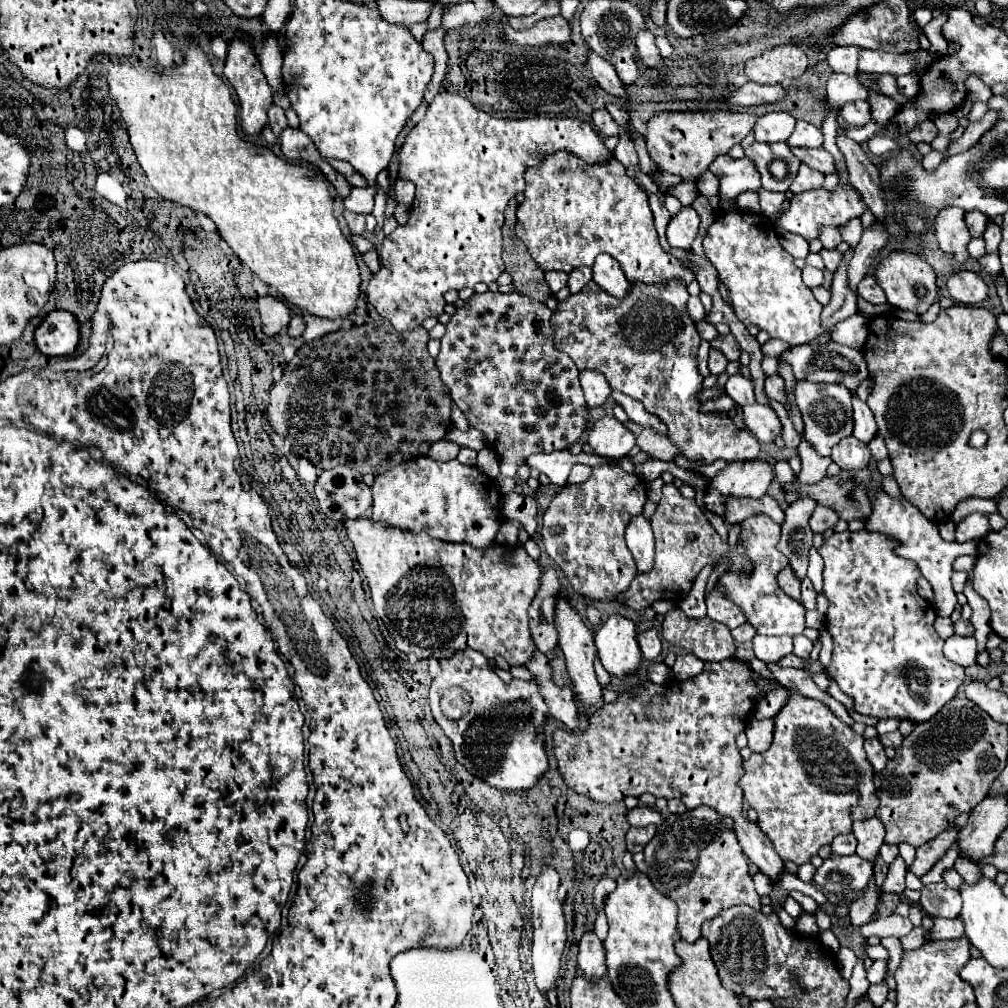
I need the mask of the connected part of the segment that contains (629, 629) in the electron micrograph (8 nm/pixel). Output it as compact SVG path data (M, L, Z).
M609 616L595 634L599 662L619 680L633 676L643 658L635 636L635 624L623 616Z

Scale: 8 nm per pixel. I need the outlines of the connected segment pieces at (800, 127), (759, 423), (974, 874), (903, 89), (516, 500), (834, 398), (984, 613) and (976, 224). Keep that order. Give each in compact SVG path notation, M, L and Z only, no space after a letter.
M797 120L793 134L787 140L789 146L799 146L799 148L819 148L823 146L823 134L821 128L805 122L805 120Z
M751 404L741 408L741 416L745 428L759 440L759 442L773 442L781 430L781 422L777 414L761 404Z
M961 856L957 858L953 867L967 883L975 883L981 876L980 867Z
M903 75L897 77L899 91L907 98L916 97L920 89L920 78L913 75Z
M507 494L501 498L501 515L505 519L523 522L525 530L533 538L537 532L537 506L533 496L525 494Z
M801 380L795 386L795 402L803 418L803 438L809 444L823 444L823 456L829 456L829 450L851 434L851 392L847 388Z
M969 574L969 580L965 584L965 596L967 596L967 602L973 610L971 622L975 626L975 638L977 638L977 644L979 644L979 652L983 652L985 642L987 642L987 634L991 632L991 628L989 628L989 608L987 608L987 602L979 594L975 594L975 590L971 588L971 576L973 574Z
M967 212L965 214L965 222L967 222L967 228L971 232L973 238L979 238L983 236L985 232L985 226L987 226L987 216L983 216L983 212Z

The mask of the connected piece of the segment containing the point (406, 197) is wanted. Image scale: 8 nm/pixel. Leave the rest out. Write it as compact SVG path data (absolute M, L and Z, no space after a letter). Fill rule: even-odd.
M397 180L397 184L395 184L395 198L397 198L397 204L411 206L411 204L413 204L413 194L415 194L415 186L413 186L413 184L403 182L403 180Z

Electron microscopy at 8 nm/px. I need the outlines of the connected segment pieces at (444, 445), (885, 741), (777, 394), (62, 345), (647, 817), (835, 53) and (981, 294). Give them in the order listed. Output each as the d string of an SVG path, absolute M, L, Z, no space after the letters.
M441 440L441 442L433 442L429 446L429 452L427 452L427 458L433 458L433 460L453 460L457 458L459 454L459 446L449 442L449 440Z
M895 730L895 732L889 732L889 734L881 734L881 736L879 736L879 740L881 740L881 744L883 744L883 746L899 748L899 744L903 742L903 736L901 736L901 732L899 732L899 730Z
M769 376L765 380L765 392L771 400L777 400L779 404L783 404L787 408L789 400L787 400L787 394L785 394L785 382L781 376Z
M53 310L35 328L35 346L45 356L69 356L79 344L79 322L71 312Z
M637 806L627 812L627 820L631 826L647 826L647 824L659 826L663 822L663 814L657 810L651 810L649 806Z
M835 46L827 52L827 62L833 72L843 72L849 76L857 74L859 64L859 48L855 46Z
M957 272L947 280L949 296L965 306L977 306L987 298L987 284L975 272Z

